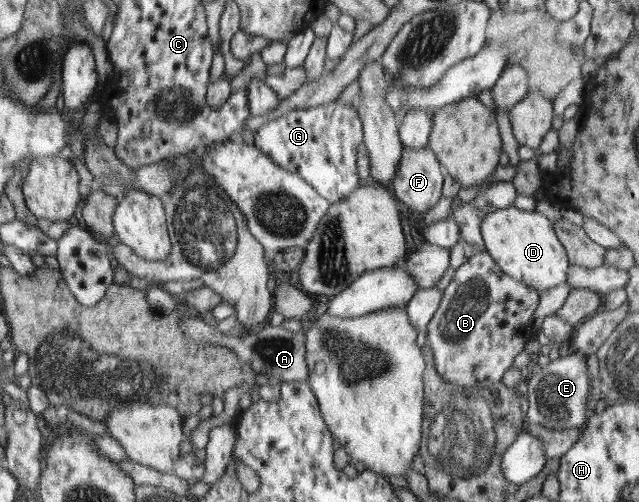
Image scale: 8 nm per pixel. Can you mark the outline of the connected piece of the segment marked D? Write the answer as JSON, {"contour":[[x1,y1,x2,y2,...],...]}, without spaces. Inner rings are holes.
{"contour":[[512,204,486,214,480,225,480,232,486,251,512,278,542,291,567,282,569,258,556,236,552,222,545,215,535,210,518,209]]}

